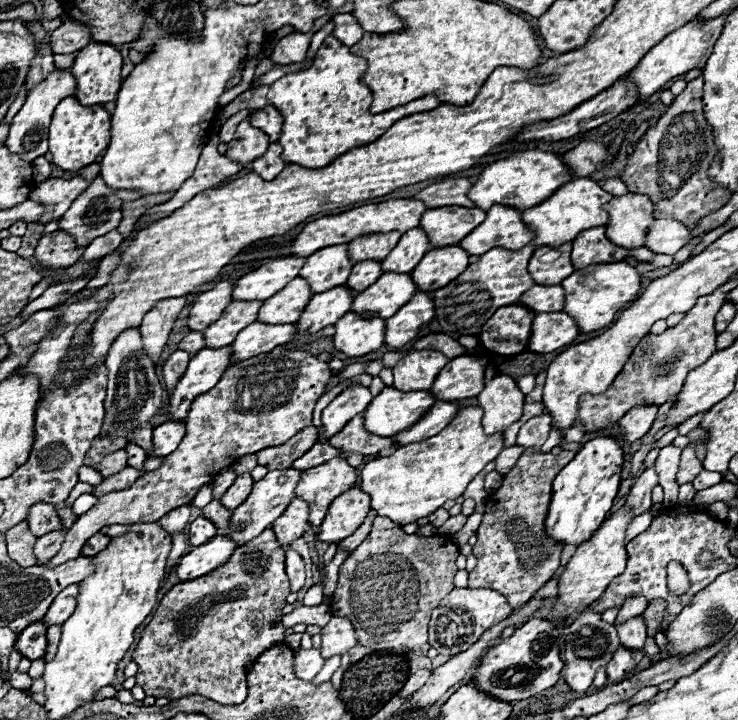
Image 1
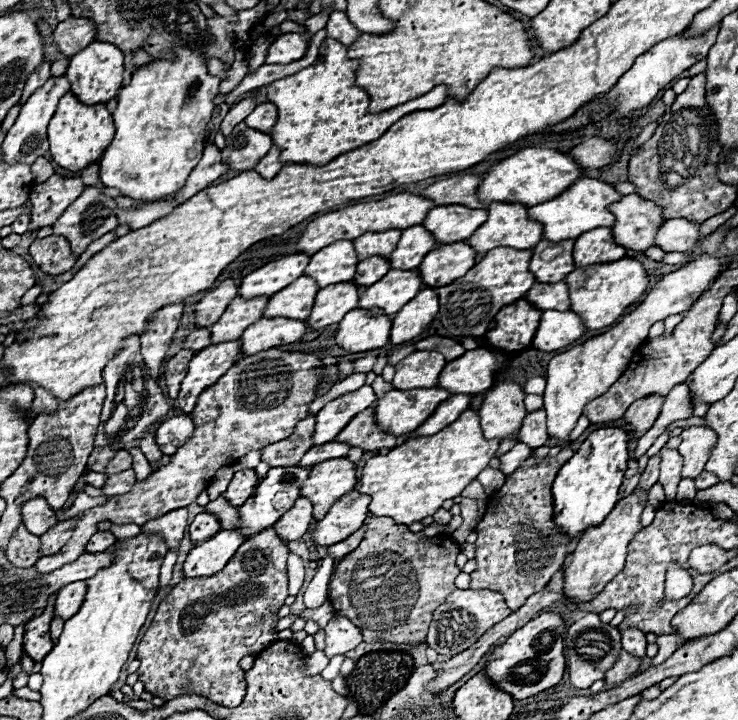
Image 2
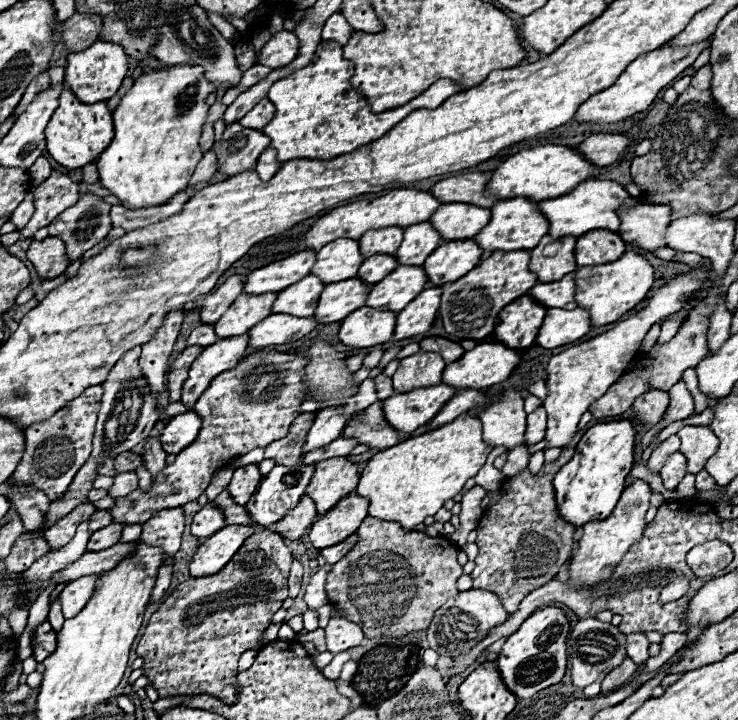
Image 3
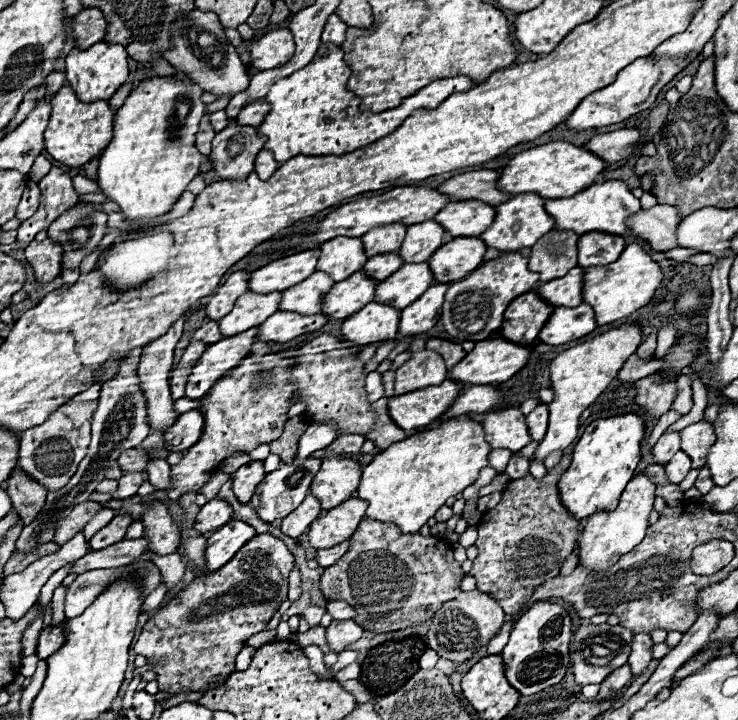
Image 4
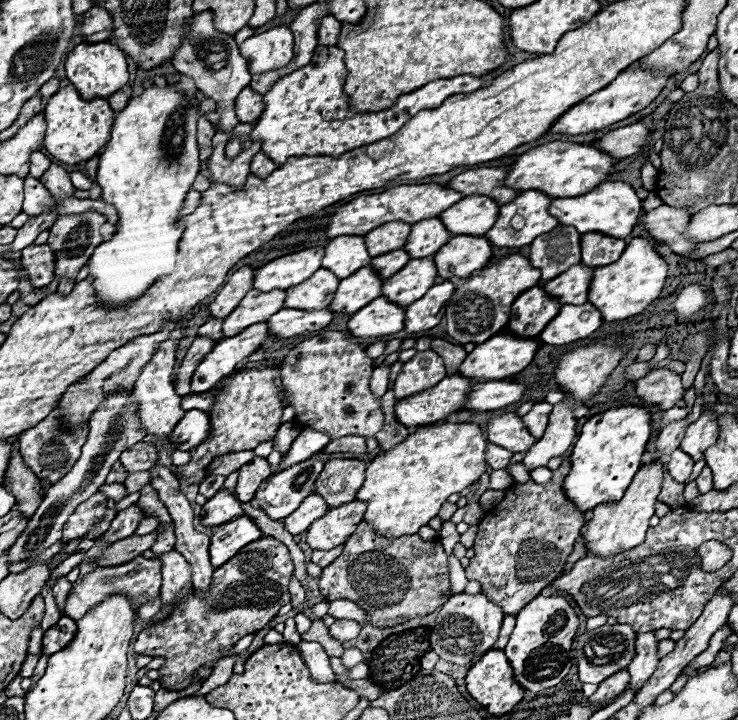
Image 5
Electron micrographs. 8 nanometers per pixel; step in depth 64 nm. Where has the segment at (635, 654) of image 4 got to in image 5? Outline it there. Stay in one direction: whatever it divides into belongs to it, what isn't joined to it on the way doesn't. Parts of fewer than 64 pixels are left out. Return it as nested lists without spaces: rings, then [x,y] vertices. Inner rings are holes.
[[[640,634],[636,642],[636,658],[628,666],[630,688],[634,692],[638,692],[648,682],[652,672],[658,668],[658,660],[660,656],[658,656],[656,634]]]

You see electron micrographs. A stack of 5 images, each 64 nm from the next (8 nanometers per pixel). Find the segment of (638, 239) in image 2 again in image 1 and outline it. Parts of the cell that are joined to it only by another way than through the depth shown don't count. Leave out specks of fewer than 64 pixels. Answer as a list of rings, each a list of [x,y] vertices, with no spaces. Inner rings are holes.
[[[628,192],[626,196],[614,196],[604,208],[610,214],[606,234],[610,242],[624,248],[642,248],[654,218],[654,204],[650,198]]]

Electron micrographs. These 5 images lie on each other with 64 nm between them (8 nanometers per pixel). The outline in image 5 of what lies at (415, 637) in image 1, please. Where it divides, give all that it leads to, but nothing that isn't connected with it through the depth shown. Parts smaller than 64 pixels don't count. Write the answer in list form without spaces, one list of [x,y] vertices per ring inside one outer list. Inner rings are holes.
[[[360,522],[356,532],[344,542],[340,558],[322,570],[320,592],[330,602],[338,598],[358,602],[370,614],[372,626],[402,624],[434,612],[452,596],[448,558],[440,542],[424,542],[418,534],[388,540],[372,534],[372,528]]]

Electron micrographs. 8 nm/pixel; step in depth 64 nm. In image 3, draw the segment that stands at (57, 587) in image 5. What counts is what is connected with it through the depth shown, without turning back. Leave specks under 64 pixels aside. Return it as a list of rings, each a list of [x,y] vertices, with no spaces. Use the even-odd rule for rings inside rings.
[[[56,598],[50,606],[50,614],[48,614],[48,622],[52,624],[52,628],[58,632],[64,624],[64,616],[62,616],[62,608],[60,608],[60,600]]]

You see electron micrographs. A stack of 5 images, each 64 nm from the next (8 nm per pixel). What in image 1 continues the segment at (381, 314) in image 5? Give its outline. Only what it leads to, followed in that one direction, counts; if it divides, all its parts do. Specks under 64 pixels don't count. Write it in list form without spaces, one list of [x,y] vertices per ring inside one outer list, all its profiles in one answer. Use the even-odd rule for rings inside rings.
[[[348,312],[340,322],[334,324],[334,346],[346,356],[362,356],[384,346],[386,320],[384,318],[368,318],[358,312]]]

